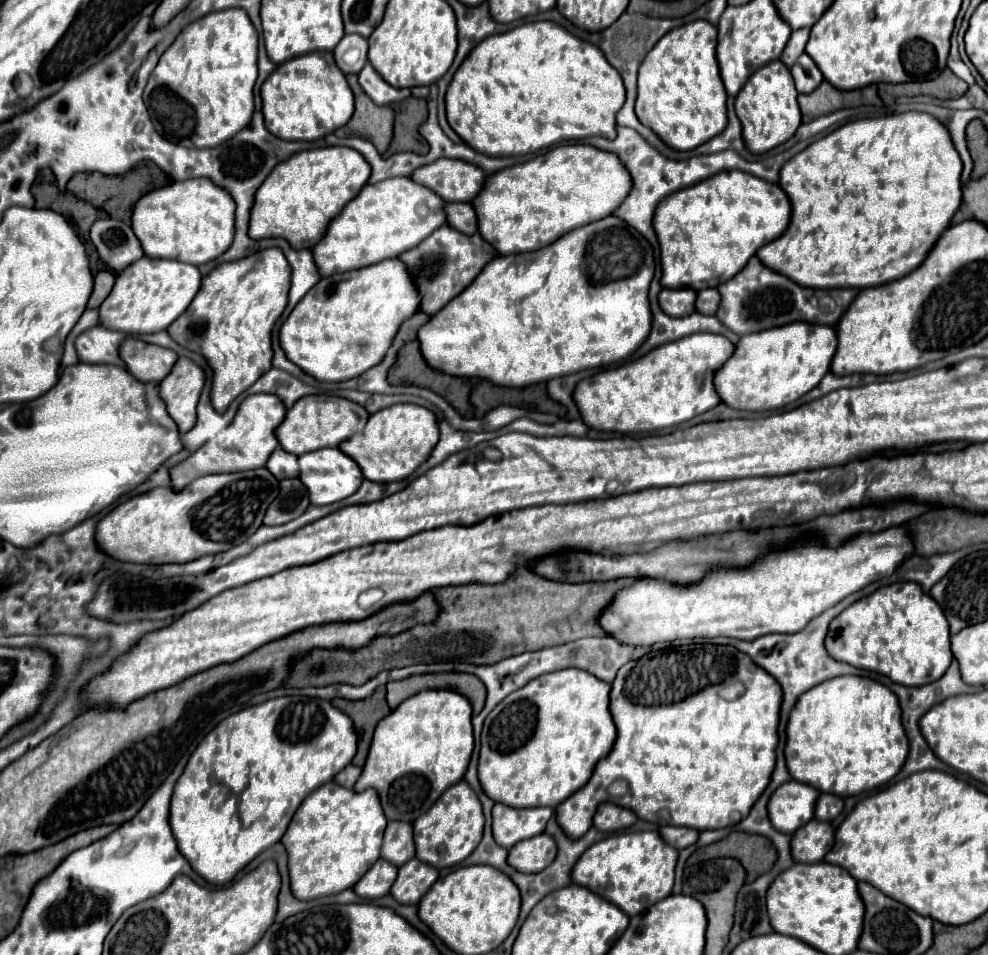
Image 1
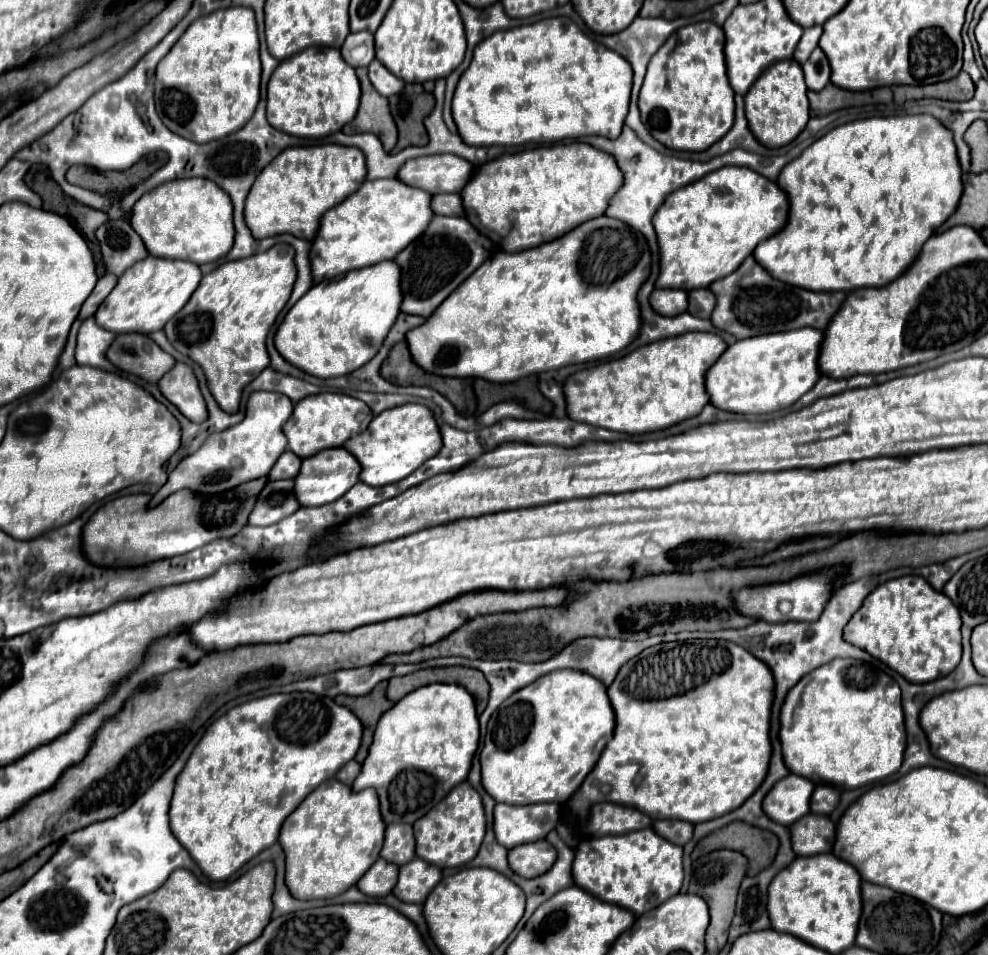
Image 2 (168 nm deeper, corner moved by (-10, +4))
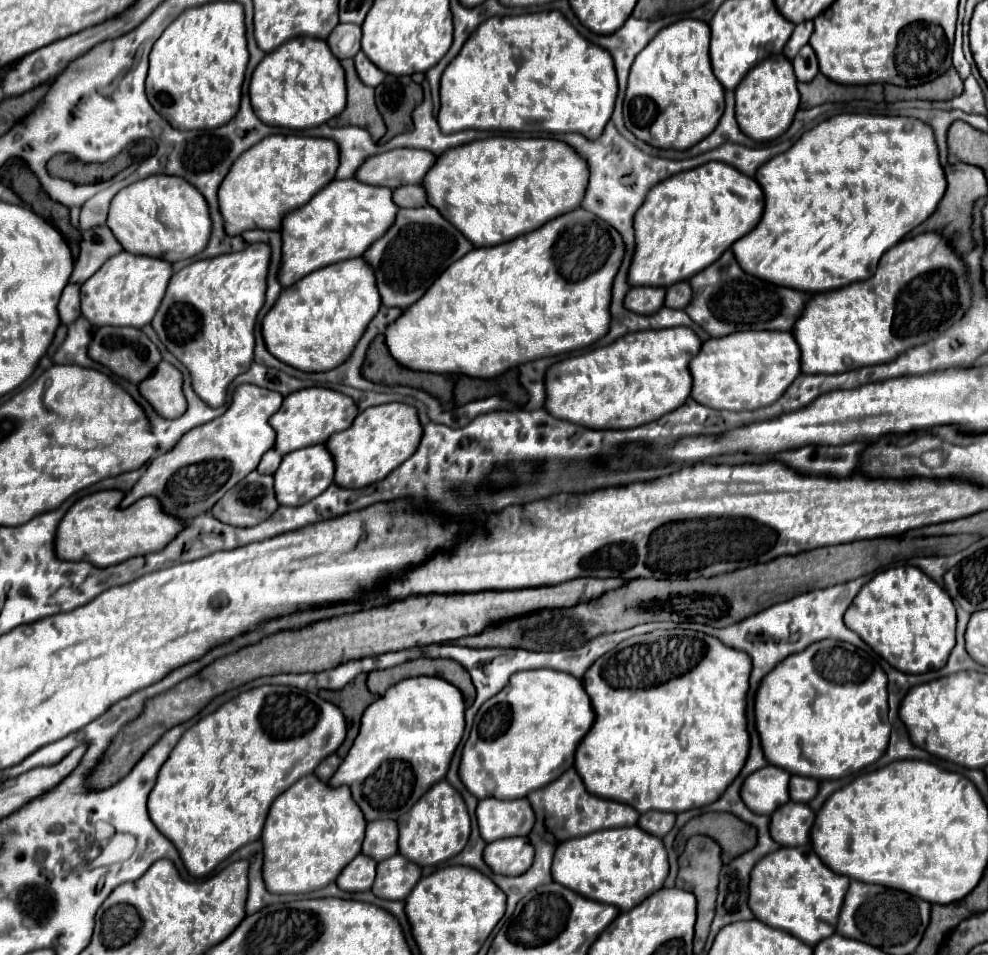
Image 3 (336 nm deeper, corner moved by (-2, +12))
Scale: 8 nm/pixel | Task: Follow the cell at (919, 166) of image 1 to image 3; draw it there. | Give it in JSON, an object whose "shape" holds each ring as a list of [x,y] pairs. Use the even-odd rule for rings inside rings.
{"shape":[[[842,113],[842,115],[834,115],[834,117],[818,123],[814,129],[806,131],[786,153],[776,155],[774,159],[764,163],[756,175],[756,181],[760,183],[760,187],[764,189],[764,195],[766,195],[764,215],[762,215],[760,223],[748,235],[744,235],[742,239],[738,239],[732,245],[732,251],[736,251],[736,259],[740,259],[740,267],[744,271],[750,271],[752,275],[766,279],[770,283],[792,287],[798,291],[808,291],[808,293],[832,291],[832,289],[850,285],[854,281],[870,279],[876,271],[880,257],[890,247],[894,247],[898,241],[902,241],[904,235],[908,235],[914,227],[924,223],[936,211],[936,207],[946,191],[946,177],[944,177],[944,169],[940,165],[934,131],[930,131],[930,127],[926,127],[924,121],[920,121],[916,117],[888,117],[888,115],[866,115],[866,113]]]}

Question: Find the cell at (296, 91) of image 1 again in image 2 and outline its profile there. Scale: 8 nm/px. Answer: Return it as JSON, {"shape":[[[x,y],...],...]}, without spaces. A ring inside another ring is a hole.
{"shape":[[[308,47],[280,61],[268,81],[266,117],[270,125],[294,137],[320,139],[340,131],[358,111],[360,83],[354,69],[334,47]]]}

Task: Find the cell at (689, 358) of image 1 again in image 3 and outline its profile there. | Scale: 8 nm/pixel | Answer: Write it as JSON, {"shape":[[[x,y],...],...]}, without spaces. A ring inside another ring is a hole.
{"shape":[[[670,327],[666,331],[638,331],[634,335],[624,335],[608,347],[558,361],[546,371],[546,411],[558,419],[590,429],[628,429],[652,423],[690,397],[692,375],[688,365],[690,359],[698,355],[700,345],[700,337],[690,327]]]}

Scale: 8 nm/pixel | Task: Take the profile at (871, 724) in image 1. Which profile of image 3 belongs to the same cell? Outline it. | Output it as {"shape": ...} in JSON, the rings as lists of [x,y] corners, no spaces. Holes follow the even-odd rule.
{"shape":[[[824,639],[812,643],[802,653],[790,655],[766,675],[756,693],[756,729],[768,763],[786,769],[792,775],[826,781],[854,775],[878,761],[886,753],[890,741],[886,683],[884,669],[876,663],[854,663],[854,645],[844,641]]]}

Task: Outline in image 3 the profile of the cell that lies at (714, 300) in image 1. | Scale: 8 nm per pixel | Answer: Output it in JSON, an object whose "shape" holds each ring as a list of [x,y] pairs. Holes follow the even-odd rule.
{"shape":[[[682,281],[682,283],[676,283],[674,287],[666,289],[666,301],[664,301],[664,305],[666,307],[684,309],[690,303],[690,299],[692,299],[692,287],[690,287],[688,281]]]}

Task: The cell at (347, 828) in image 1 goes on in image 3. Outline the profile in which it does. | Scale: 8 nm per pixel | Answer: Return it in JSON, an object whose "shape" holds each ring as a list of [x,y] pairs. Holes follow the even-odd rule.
{"shape":[[[316,775],[302,777],[268,811],[262,833],[266,889],[270,893],[302,895],[334,883],[342,869],[362,851],[364,833],[366,819],[348,787],[334,789]]]}

